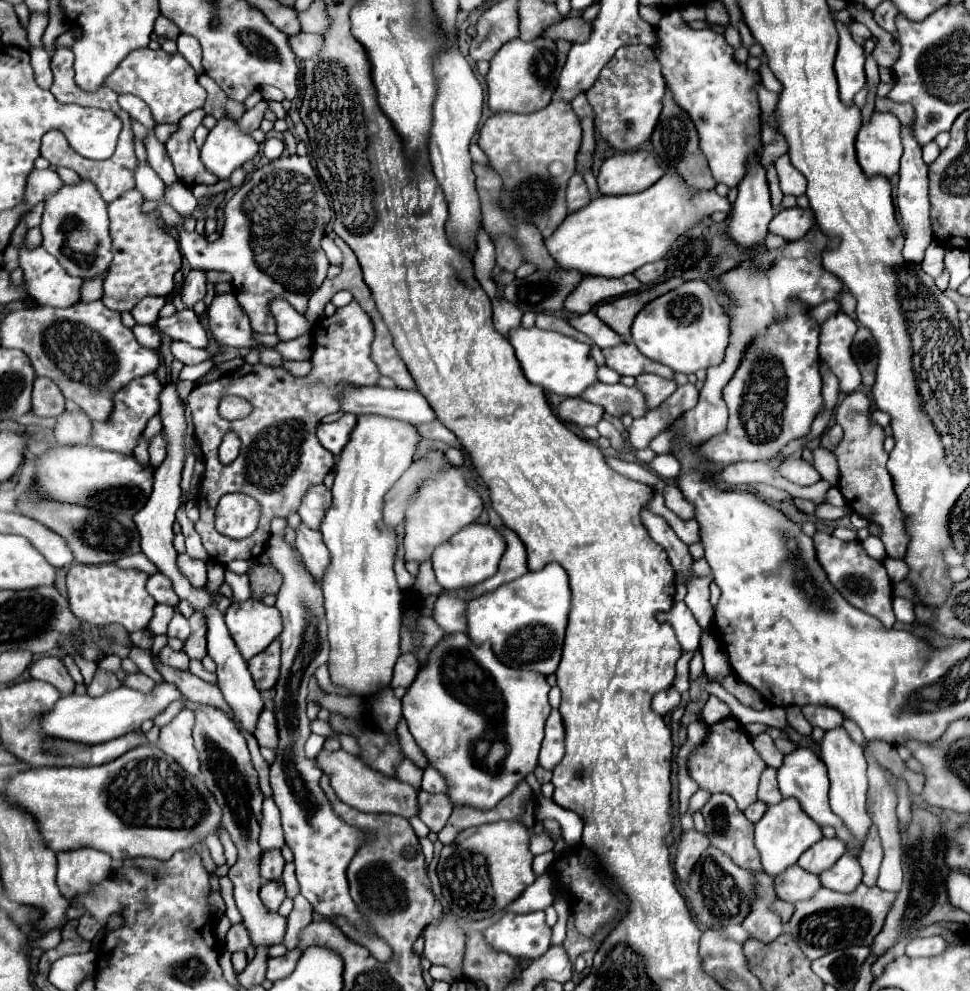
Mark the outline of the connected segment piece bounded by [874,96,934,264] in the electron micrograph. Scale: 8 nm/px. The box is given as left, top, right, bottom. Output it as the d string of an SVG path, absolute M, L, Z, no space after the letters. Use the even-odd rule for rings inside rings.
M874 98L874 110L876 112L890 112L900 120L900 132L902 132L902 144L904 144L904 160L900 166L900 184L898 184L898 210L904 226L906 246L904 246L904 258L912 264L922 264L924 252L928 244L934 240L932 228L930 228L930 202L928 202L928 166L922 160L922 148L912 136L912 122L914 122L914 108L910 104L894 104L888 98Z

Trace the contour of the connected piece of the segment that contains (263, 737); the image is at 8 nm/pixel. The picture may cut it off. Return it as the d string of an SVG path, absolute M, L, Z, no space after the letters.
M264 710L260 714L254 736L256 736L260 746L266 746L274 752L278 750L278 726L276 726L276 720L274 720L274 710Z

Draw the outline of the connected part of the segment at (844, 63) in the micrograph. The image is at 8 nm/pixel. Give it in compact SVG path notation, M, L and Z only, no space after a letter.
M836 22L836 28L840 32L840 44L838 44L834 70L836 70L838 86L840 86L840 100L846 106L850 106L854 102L854 94L866 84L864 50L860 44L854 42L846 24Z

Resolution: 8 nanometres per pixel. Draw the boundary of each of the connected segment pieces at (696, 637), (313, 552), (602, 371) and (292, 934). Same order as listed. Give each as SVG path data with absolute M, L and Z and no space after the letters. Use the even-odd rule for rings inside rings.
M676 602L670 612L658 613L656 618L659 622L672 622L672 626L676 630L676 638L682 644L684 652L698 648L702 628L698 626L694 614L688 610L688 606L684 602Z
M300 522L300 526L296 528L296 540L294 540L298 552L302 554L302 560L308 568L308 572L322 582L324 570L330 564L330 554L326 544L322 542L322 534L318 530L306 528L306 524Z
M598 366L598 372L596 372L596 376L598 376L598 380L602 380L602 382L608 382L608 384L620 382L620 374L618 374L618 372L614 372L614 370L610 370L608 366Z
M298 894L294 898L294 910L288 916L288 928L286 928L286 938L284 938L284 946L288 950L294 950L298 946L300 930L312 922L312 912L314 912L312 904L304 896Z

